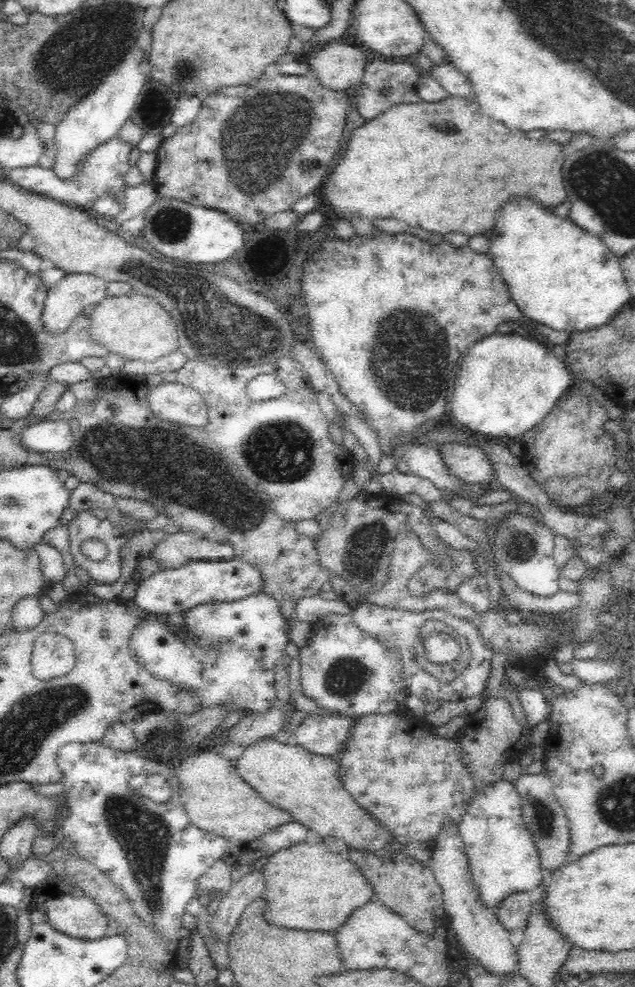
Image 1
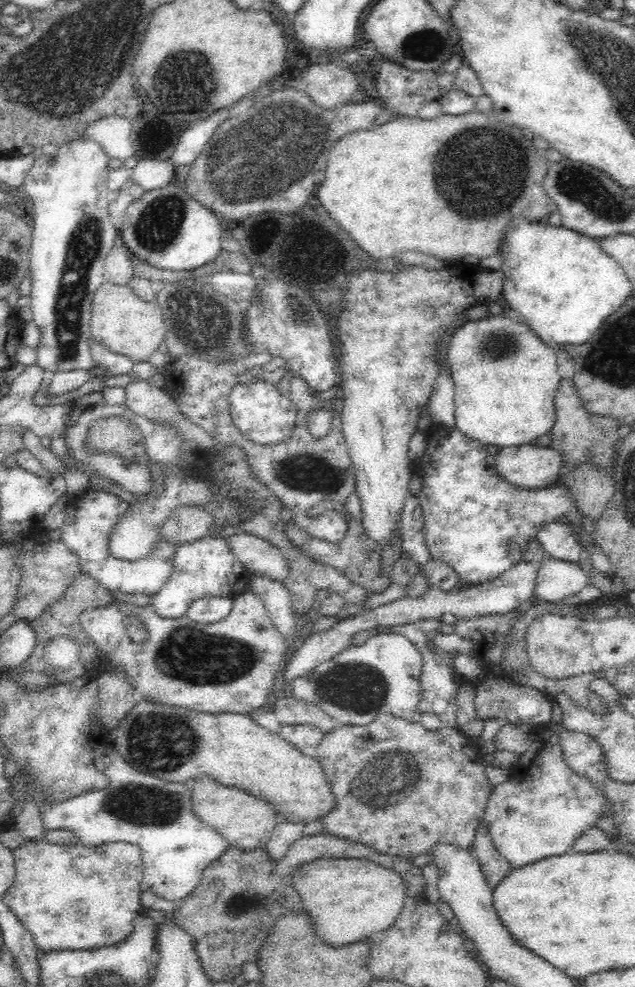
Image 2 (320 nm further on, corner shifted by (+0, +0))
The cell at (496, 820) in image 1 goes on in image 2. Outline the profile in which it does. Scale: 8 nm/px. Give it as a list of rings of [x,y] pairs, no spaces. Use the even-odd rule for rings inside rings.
[[[548,726],[533,739],[529,749],[511,767],[510,778],[493,787],[487,800],[484,823],[496,845],[498,852],[515,869],[551,856],[560,856],[573,851],[574,840],[582,832],[597,827],[598,820],[606,815],[612,818],[612,803],[599,791],[599,788],[586,777],[576,774],[564,760],[557,730]]]

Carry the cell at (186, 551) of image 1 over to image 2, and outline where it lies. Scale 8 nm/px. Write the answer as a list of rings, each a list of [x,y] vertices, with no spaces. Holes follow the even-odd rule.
[[[242,531],[227,538],[231,551],[250,574],[258,574],[282,582],[287,579],[287,558],[267,540]]]

